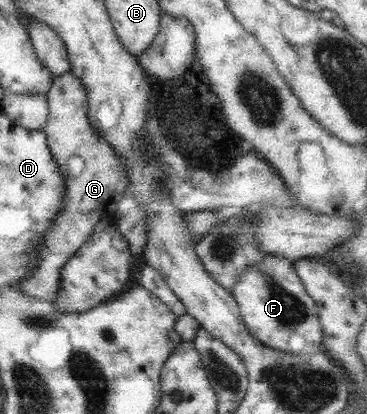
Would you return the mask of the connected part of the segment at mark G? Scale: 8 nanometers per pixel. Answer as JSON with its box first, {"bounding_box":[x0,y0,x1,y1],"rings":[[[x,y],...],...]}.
{"bounding_box":[20,71,128,301],"rings":[[[68,71],[56,75],[48,97],[48,120],[43,128],[46,140],[56,164],[64,173],[66,194],[62,212],[52,220],[52,226],[44,240],[38,244],[38,260],[32,276],[20,280],[21,292],[46,301],[56,301],[60,290],[60,267],[88,240],[94,227],[103,218],[113,218],[118,202],[124,197],[128,186],[128,169],[116,155],[116,149],[104,141],[88,119],[88,92],[82,81]]]}

